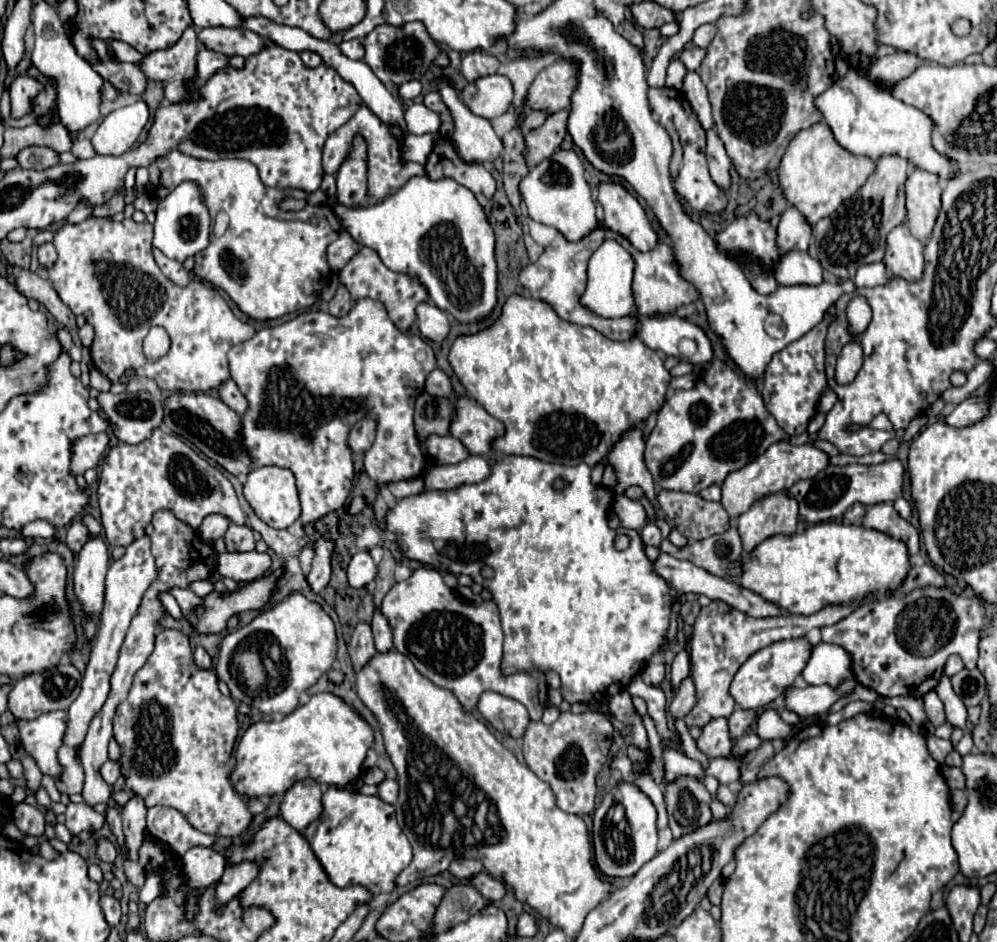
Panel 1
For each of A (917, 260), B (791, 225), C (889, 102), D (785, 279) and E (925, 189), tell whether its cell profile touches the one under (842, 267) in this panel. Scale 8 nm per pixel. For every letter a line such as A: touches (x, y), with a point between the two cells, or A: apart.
A: touches (887, 237)
B: touches (812, 236)
C: touches (896, 155)
D: touches (820, 263)
E: touches (905, 195)

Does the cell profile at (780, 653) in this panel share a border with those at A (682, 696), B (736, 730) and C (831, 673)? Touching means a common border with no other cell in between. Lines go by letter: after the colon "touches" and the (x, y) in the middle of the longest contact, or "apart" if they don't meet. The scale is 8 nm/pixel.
A: apart
B: touches (747, 709)
C: touches (806, 660)

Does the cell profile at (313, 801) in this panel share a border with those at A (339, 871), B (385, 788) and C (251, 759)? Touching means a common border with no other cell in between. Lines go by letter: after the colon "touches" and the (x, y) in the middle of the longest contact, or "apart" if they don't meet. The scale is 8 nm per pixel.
A: touches (320, 814)
B: apart
C: touches (299, 781)

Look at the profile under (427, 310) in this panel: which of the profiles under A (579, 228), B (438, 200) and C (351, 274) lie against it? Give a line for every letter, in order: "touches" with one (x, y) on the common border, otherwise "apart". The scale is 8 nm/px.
A: apart
B: touches (437, 305)
C: touches (416, 308)

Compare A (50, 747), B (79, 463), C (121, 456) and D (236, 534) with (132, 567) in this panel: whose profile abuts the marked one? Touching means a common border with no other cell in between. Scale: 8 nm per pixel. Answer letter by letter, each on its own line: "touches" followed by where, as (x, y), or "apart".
A: touches (61, 745)
B: apart
C: touches (135, 539)
D: apart

